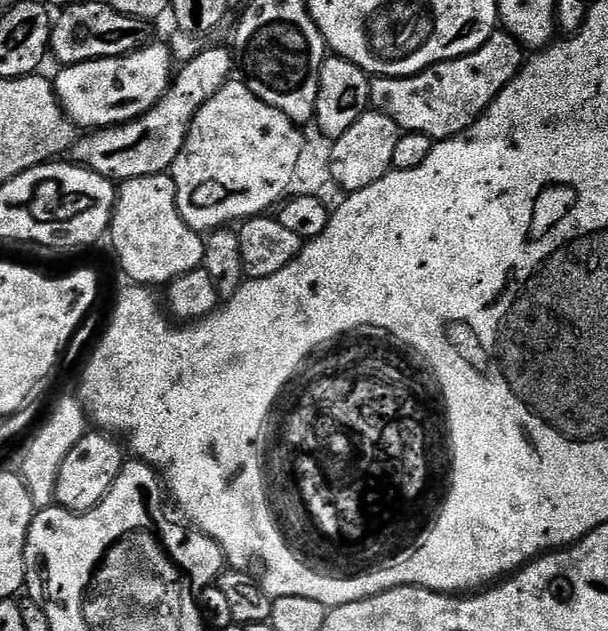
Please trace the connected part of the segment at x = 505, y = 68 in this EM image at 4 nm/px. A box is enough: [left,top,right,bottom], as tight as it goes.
[369,31,523,142]

